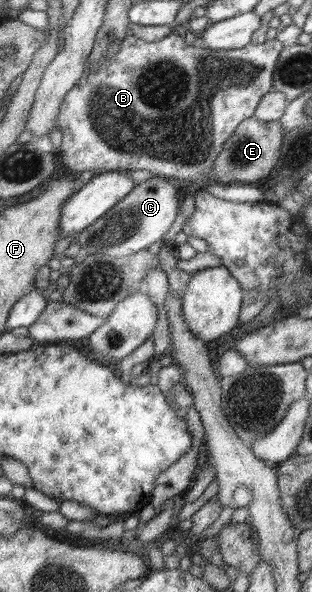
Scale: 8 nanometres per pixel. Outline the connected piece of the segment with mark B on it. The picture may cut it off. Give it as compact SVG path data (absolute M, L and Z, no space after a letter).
M174 32L167 35L167 37L150 43L145 43L145 41L135 36L125 36L125 38L121 40L119 50L115 52L115 55L105 58L105 62L99 64L97 70L91 70L91 68L85 65L85 70L83 70L81 78L67 91L65 96L63 96L63 100L61 100L61 104L59 104L55 125L57 125L57 129L62 133L62 140L55 152L61 166L67 169L67 173L69 174L89 170L93 172L147 170L151 172L153 176L161 176L166 179L175 178L181 181L194 181L196 179L202 181L201 176L205 176L203 181L211 183L211 185L215 187L213 184L215 179L210 175L210 168L215 156L219 154L219 150L221 150L225 138L231 135L231 132L235 130L237 124L241 123L243 119L247 119L254 114L261 97L272 89L272 71L275 61L277 57L279 57L279 53L283 47L283 43L279 42L274 36L267 37L261 44L247 42L247 45L239 49L215 50L186 45L183 37L179 37L179 35Z

